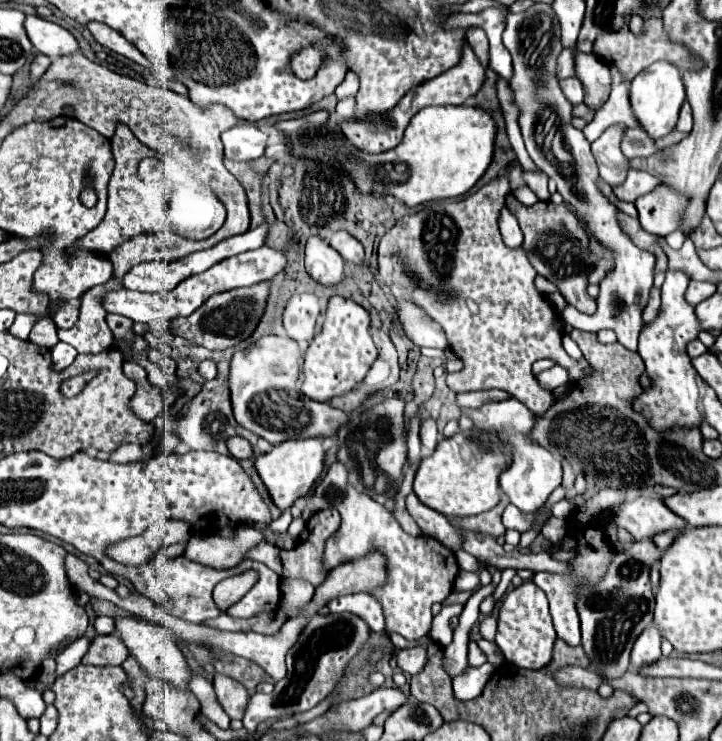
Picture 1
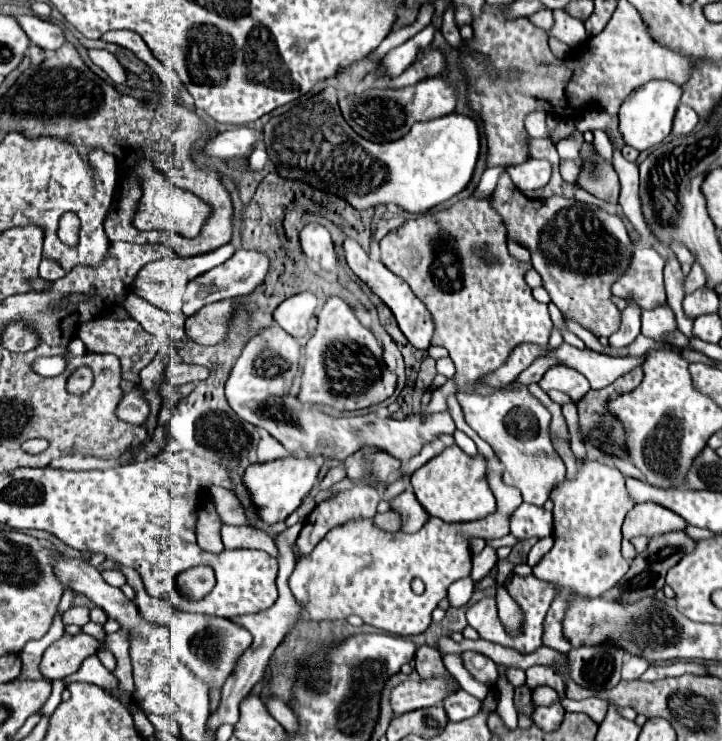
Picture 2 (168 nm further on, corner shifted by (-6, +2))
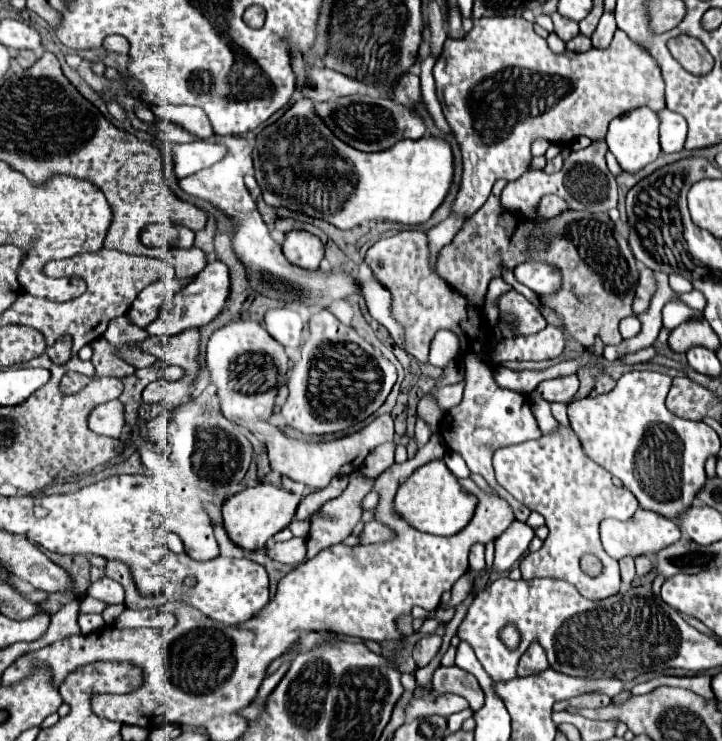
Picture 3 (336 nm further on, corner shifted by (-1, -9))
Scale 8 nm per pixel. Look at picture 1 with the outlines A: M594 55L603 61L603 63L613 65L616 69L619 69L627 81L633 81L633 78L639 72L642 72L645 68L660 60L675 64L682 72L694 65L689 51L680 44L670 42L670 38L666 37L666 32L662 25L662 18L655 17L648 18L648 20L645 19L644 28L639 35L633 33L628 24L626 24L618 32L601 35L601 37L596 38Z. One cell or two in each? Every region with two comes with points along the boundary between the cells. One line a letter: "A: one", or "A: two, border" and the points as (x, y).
A: one

